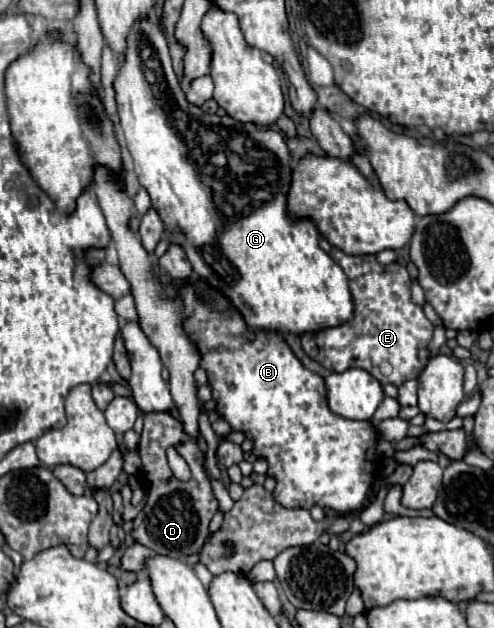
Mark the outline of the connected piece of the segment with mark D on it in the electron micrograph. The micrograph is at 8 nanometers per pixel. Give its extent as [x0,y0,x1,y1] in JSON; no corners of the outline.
[133,413,219,561]

